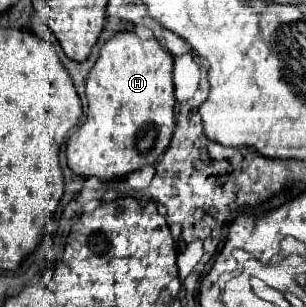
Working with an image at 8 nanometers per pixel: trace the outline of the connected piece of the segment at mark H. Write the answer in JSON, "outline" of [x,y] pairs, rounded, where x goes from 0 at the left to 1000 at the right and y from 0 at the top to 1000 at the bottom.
{"outline":[[[382,107],[324,173],[304,225],[278,264],[284,283],[284,388],[219,459],[219,524],[239,564],[265,577],[317,577],[363,590],[415,577],[422,564],[500,537],[546,485],[572,414],[572,290],[565,290],[565,192],[507,127],[461,134],[441,107]]]}

